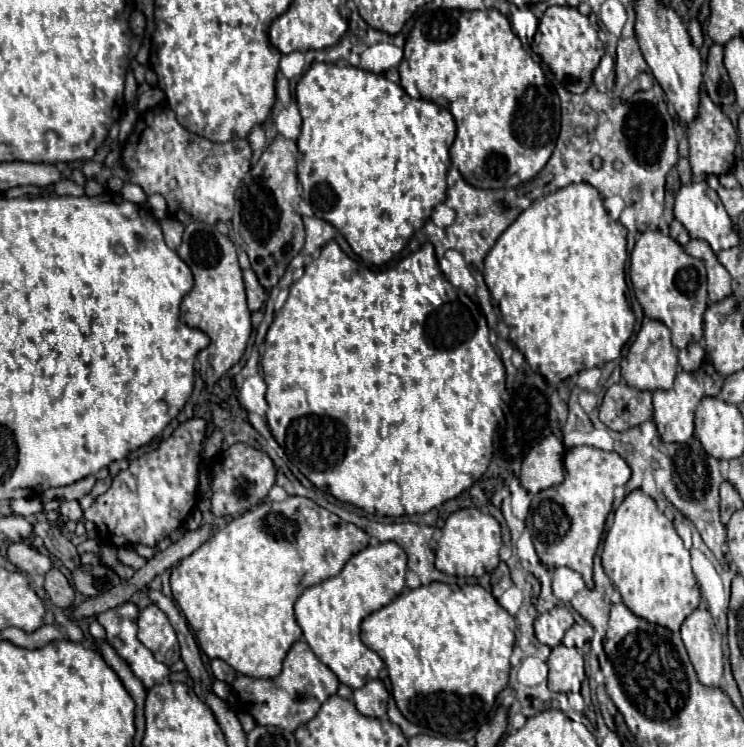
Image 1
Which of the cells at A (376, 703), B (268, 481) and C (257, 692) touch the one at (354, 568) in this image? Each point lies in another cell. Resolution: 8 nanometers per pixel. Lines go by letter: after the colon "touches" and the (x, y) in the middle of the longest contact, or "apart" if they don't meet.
A: touches (365, 683)
B: apart
C: touches (321, 660)

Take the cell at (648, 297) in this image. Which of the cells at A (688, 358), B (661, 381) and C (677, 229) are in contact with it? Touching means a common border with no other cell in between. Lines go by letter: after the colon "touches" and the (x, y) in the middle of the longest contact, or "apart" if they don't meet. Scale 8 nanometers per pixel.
A: touches (689, 344)
B: touches (669, 331)
C: touches (675, 240)

